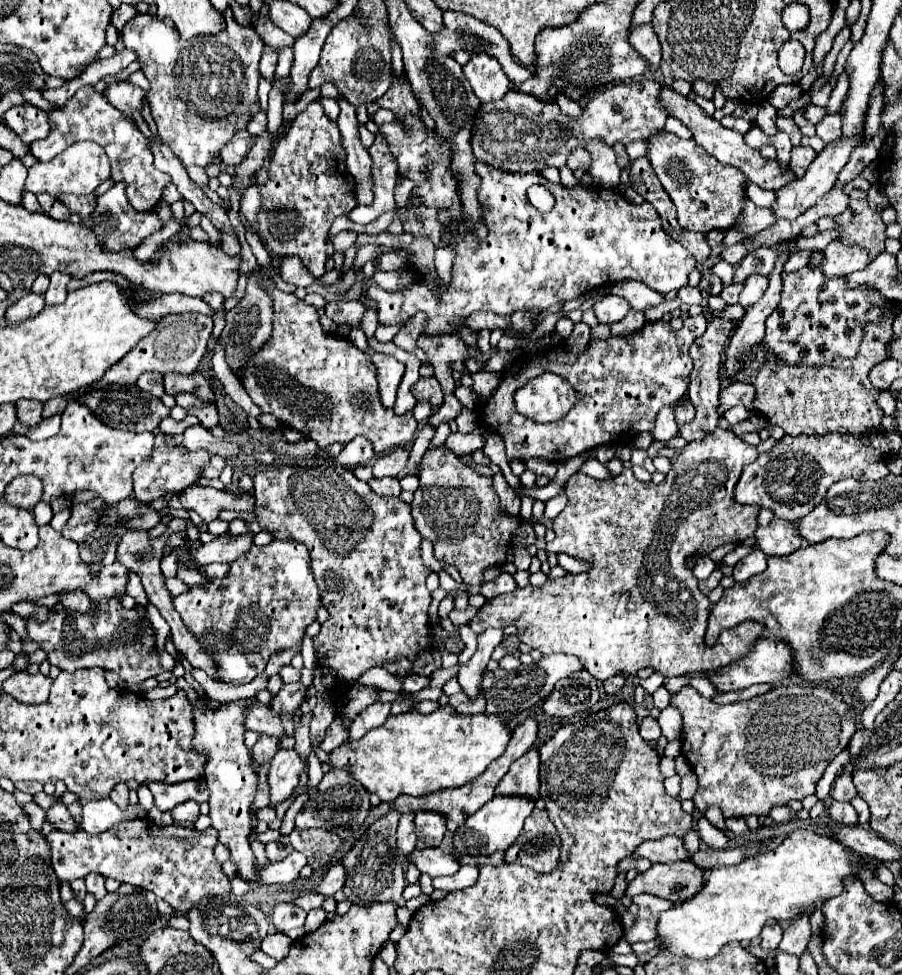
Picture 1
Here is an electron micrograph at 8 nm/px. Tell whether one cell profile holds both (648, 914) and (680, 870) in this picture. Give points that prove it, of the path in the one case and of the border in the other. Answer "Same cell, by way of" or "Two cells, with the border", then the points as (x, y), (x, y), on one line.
Two cells, with the border (633, 898), (640, 894), (651, 894), (656, 895), (657, 897), (661, 897), (661, 899), (669, 900), (670, 902), (680, 902)

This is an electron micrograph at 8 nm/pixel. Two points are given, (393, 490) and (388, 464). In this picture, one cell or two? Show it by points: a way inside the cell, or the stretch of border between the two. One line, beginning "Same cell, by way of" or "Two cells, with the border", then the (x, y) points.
Two cells, with the border (373, 478), (384, 479), (387, 477), (396, 477)

